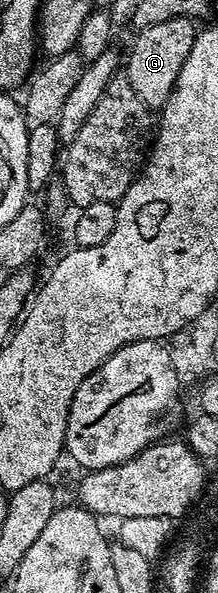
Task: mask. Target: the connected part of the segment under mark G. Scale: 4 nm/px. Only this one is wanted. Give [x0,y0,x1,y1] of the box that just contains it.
[123,17,197,109]

